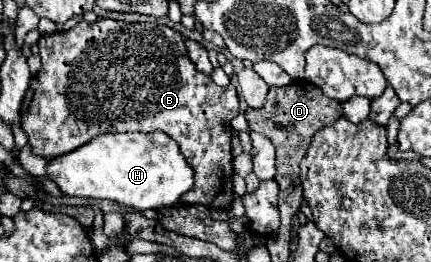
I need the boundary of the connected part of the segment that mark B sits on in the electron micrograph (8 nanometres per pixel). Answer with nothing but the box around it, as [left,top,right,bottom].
[22,18,238,208]

